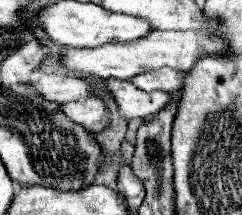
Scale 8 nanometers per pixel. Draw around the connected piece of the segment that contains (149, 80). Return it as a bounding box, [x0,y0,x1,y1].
[131,68,183,92]

